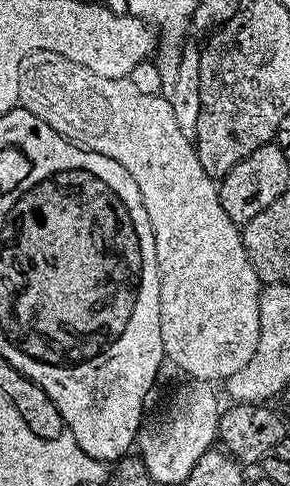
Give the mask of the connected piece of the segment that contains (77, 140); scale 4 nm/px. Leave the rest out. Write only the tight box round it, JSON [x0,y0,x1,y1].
[19,51,263,381]

